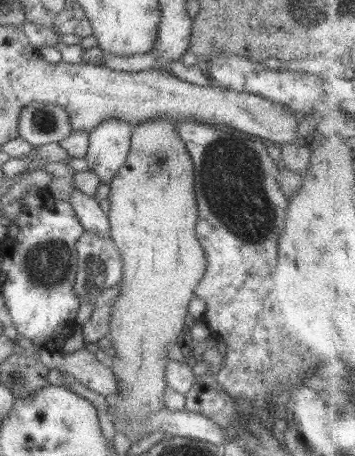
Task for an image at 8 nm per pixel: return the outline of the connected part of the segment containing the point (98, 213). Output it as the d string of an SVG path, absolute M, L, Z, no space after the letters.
M73 189L68 202L74 209L77 219L85 232L109 238L109 220L98 207L98 199L92 198L80 190Z

